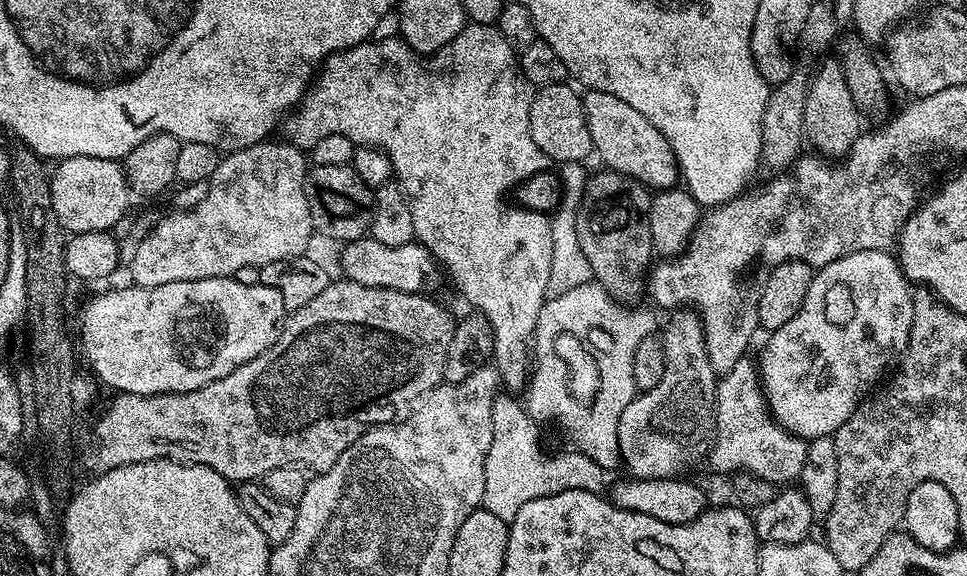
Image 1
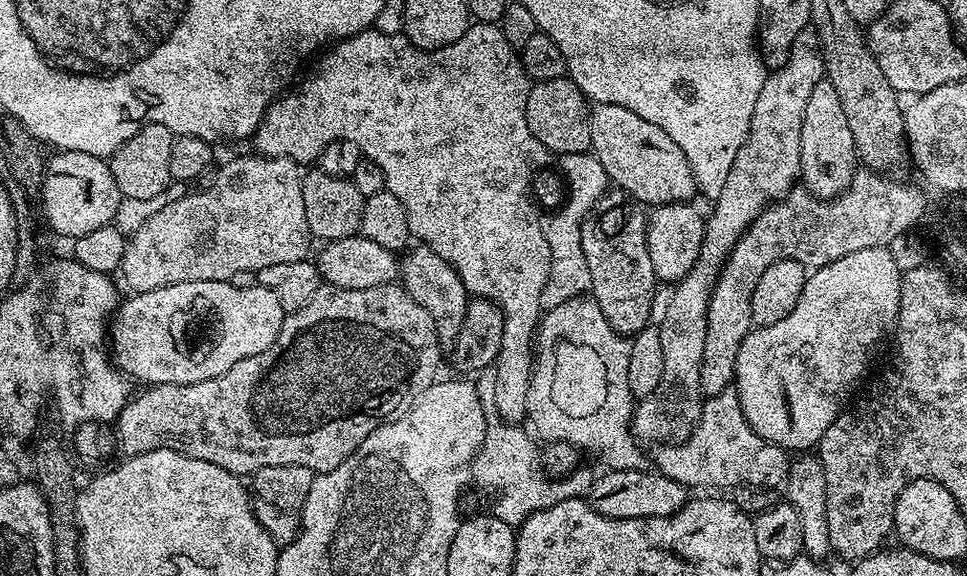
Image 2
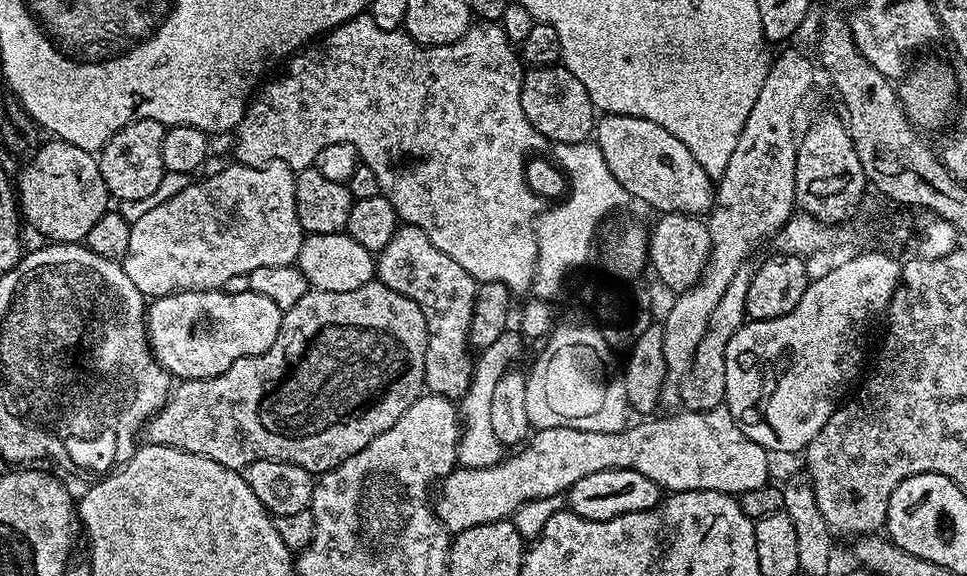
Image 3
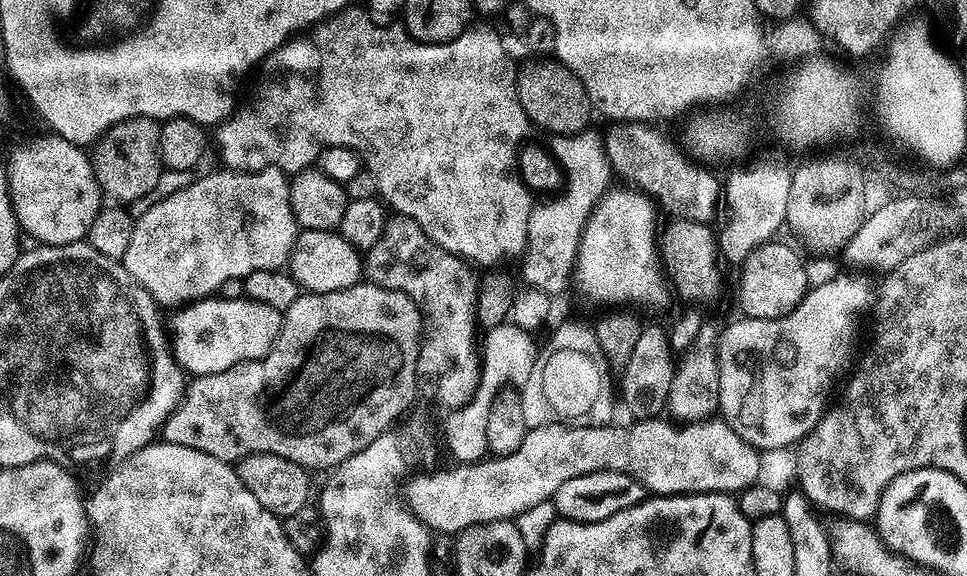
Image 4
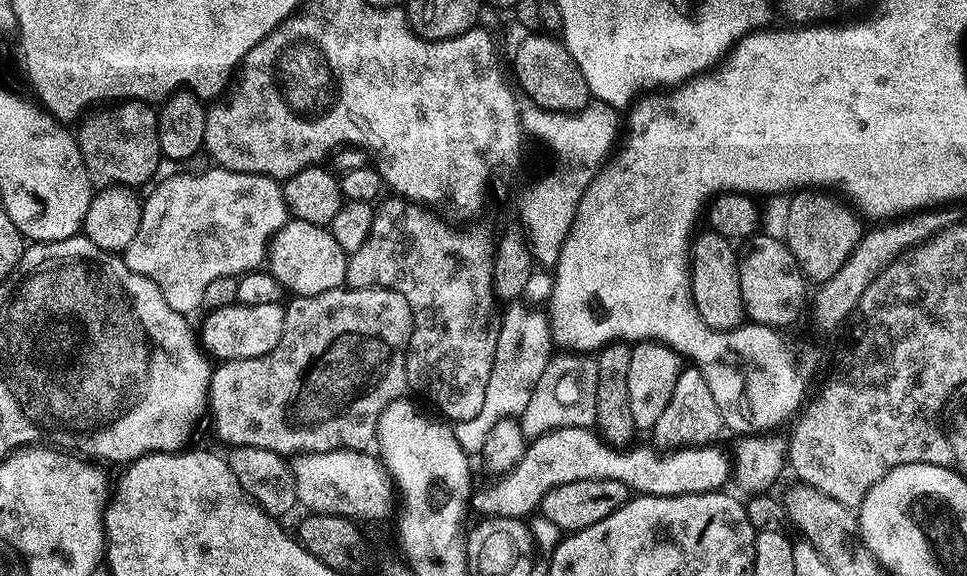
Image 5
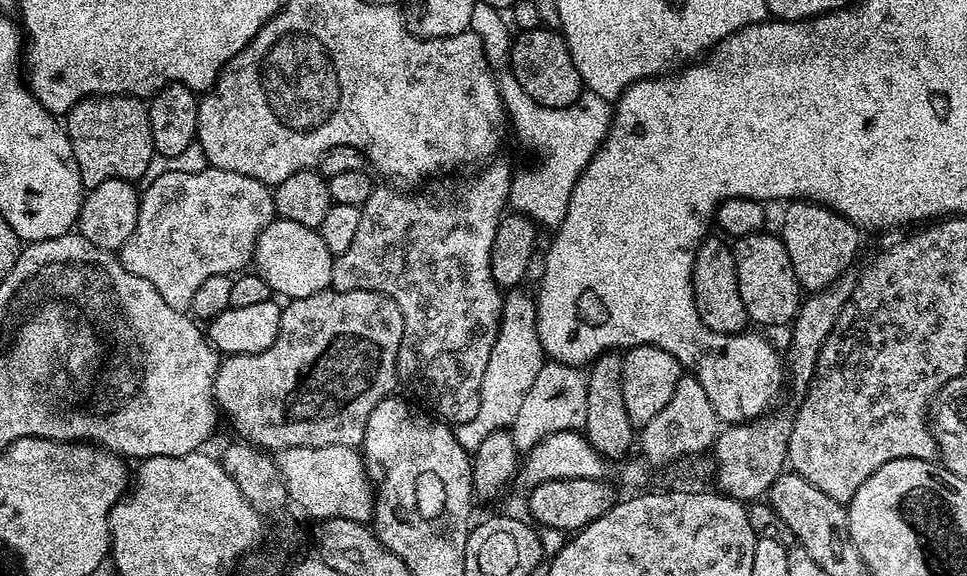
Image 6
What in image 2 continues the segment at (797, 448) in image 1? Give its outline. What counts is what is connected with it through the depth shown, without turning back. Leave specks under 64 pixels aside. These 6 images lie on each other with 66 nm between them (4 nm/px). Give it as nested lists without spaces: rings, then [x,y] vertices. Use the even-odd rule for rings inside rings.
[[[735,391],[720,392],[707,397],[700,422],[693,428],[687,440],[664,442],[656,452],[655,471],[689,490],[735,490],[740,485],[754,488],[779,489],[788,479],[790,456],[778,444],[762,438],[750,426]]]

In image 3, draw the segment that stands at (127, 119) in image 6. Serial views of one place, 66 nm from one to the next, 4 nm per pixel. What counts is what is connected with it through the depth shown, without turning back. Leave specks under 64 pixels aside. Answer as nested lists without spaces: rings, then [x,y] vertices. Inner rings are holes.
[[[135,120],[115,132],[98,153],[102,182],[106,182],[109,197],[116,200],[151,201],[164,184],[166,173],[162,162],[165,125],[153,120]]]

